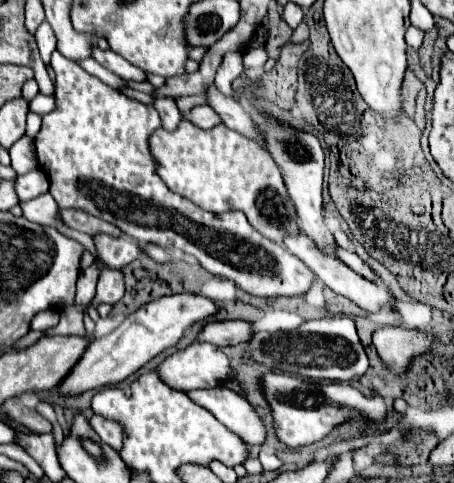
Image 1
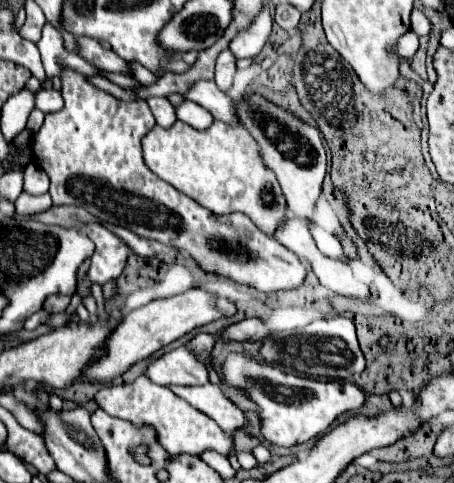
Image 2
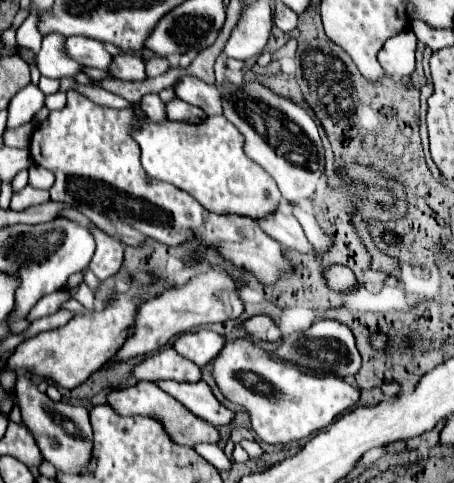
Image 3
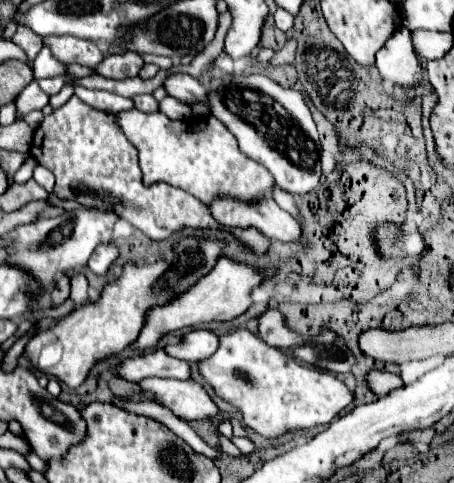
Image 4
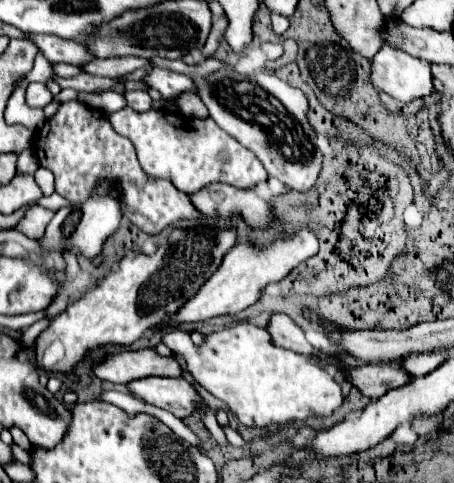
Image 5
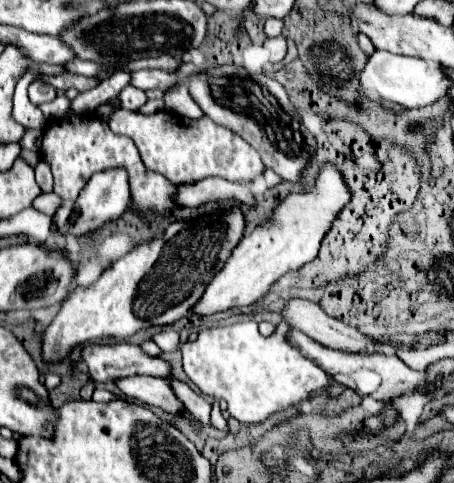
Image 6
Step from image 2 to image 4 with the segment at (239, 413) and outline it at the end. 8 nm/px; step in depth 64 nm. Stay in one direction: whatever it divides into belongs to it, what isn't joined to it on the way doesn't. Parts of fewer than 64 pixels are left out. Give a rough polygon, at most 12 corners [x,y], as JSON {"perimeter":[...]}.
{"perimeter":[[152,378],[140,388],[182,420],[220,408],[200,382]]}

